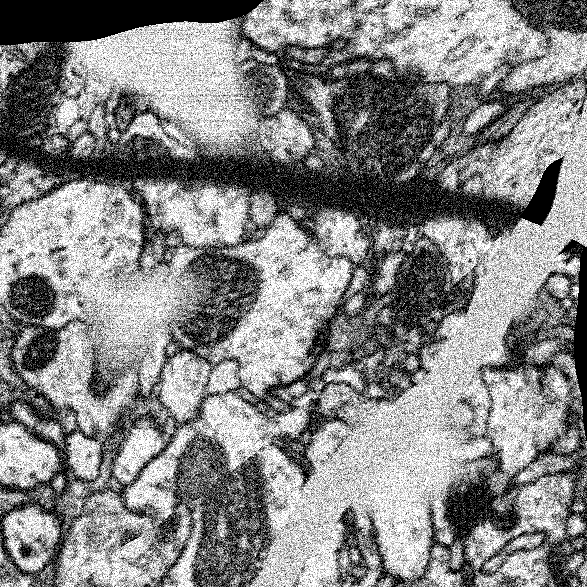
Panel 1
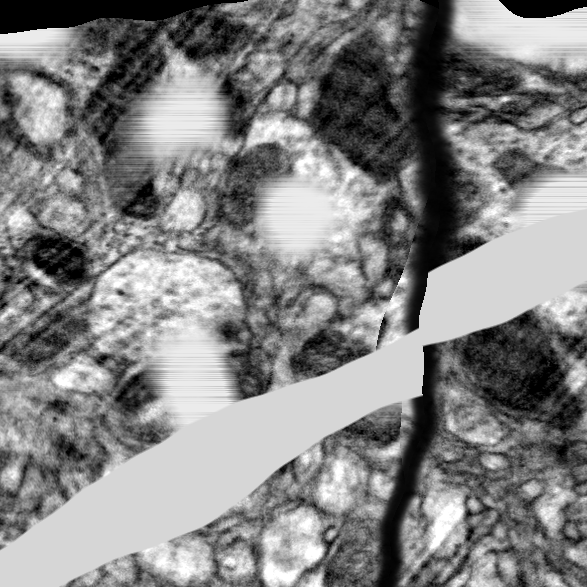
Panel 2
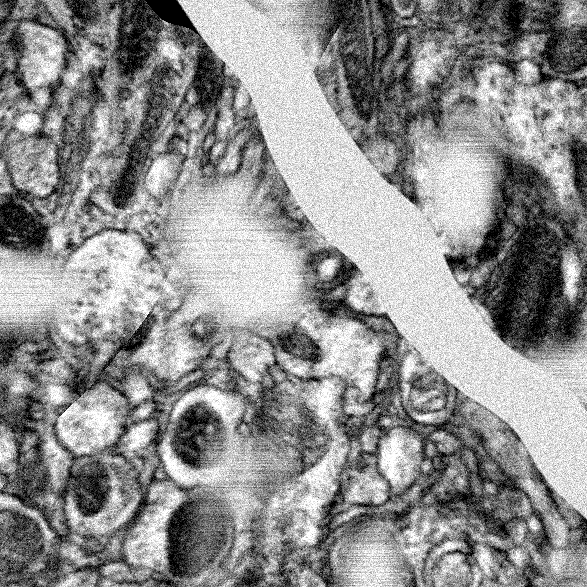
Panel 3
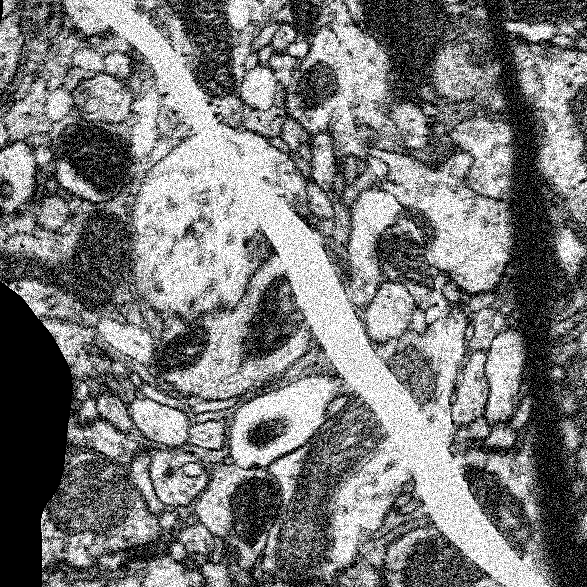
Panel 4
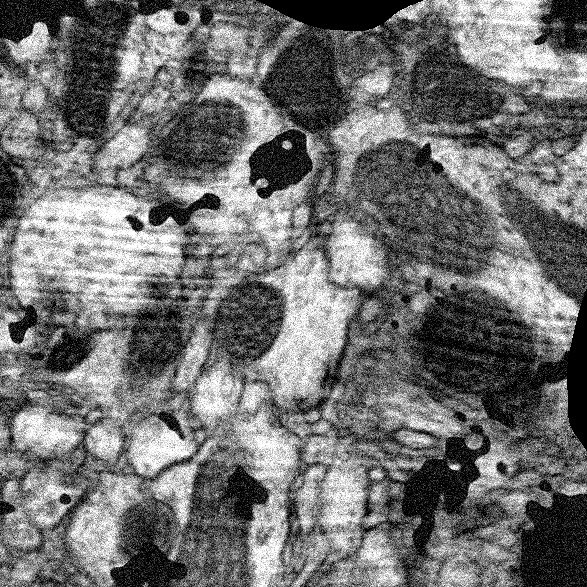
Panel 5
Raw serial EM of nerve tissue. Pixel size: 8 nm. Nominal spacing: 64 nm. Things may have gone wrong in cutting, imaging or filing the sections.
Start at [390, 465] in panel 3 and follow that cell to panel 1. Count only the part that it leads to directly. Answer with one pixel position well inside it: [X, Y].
[405, 529]

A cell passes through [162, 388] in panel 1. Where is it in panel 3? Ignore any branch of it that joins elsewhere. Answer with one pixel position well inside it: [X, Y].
[252, 351]

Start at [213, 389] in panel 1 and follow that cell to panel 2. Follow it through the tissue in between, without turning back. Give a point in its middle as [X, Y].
[379, 482]

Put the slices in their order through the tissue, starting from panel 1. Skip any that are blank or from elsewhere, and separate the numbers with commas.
1, 5, 2, 4, 3

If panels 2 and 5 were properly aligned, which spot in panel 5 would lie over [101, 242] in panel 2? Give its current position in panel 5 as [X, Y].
[37, 164]

